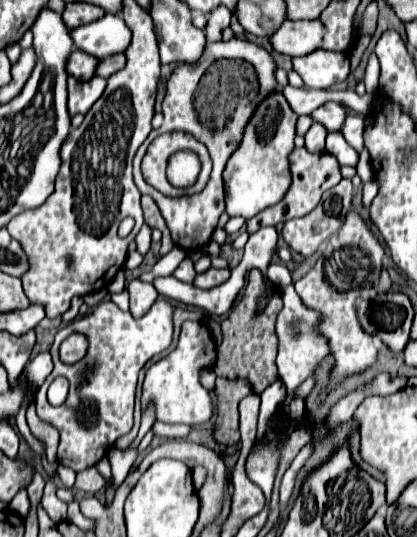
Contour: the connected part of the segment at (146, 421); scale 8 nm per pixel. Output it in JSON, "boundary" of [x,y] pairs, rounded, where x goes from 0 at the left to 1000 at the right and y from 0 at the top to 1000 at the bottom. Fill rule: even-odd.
{"boundary":[[[360,750],[355,754],[355,760],[341,767],[338,791],[333,797],[333,804],[321,823],[317,823],[317,827],[309,831],[312,836],[329,834],[341,816],[362,799],[372,784],[374,784],[374,775],[372,775],[369,754]]]}

